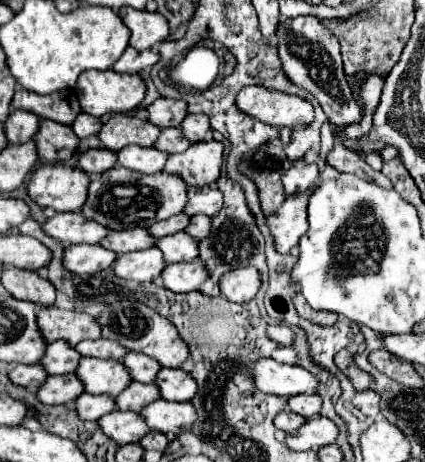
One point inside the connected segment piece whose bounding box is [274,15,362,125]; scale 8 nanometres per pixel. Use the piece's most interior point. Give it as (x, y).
(310, 56)

